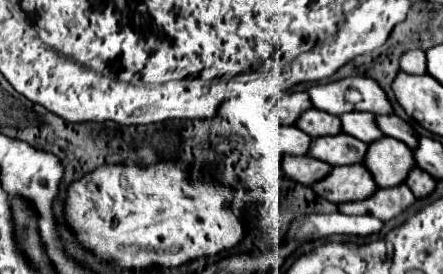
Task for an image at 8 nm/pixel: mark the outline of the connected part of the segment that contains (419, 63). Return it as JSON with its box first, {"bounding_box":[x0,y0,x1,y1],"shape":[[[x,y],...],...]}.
{"bounding_box":[401,51,427,75],"shape":[[[407,51],[401,57],[401,71],[409,75],[427,75],[427,59],[423,51]]]}

